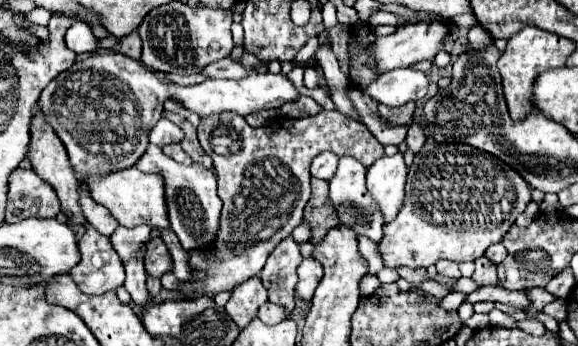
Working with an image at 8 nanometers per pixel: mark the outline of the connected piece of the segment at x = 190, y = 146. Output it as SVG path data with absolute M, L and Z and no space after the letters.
M166 113L166 117L168 117L170 121L174 121L174 123L184 131L184 139L180 141L182 149L184 149L194 161L198 161L198 163L202 163L202 165L206 165L206 167L212 167L212 159L210 159L210 157L204 153L204 149L200 147L200 141L198 141L198 135L196 135L196 127L190 125L184 117L180 117L180 115L176 115L176 113Z

